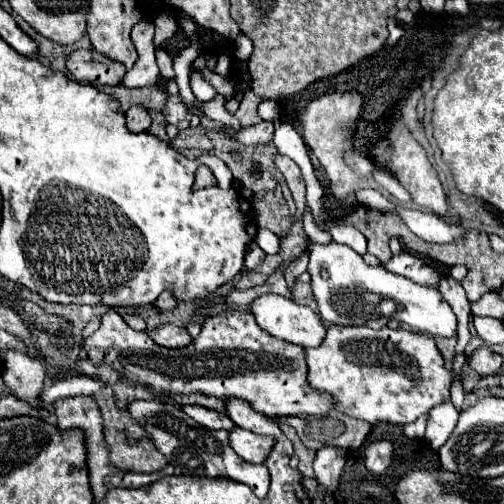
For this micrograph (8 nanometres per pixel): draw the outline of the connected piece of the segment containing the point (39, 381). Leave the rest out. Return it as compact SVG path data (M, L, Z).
M4 352L4 384L22 400L30 400L30 404L38 404L38 394L44 388L46 366L32 354L22 352Z

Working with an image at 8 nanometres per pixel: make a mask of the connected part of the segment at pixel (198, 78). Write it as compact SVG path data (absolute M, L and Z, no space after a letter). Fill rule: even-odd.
M194 66L190 68L190 86L192 86L192 92L194 92L198 102L210 102L218 94L216 88L208 80L204 80L202 72L198 68L194 68Z

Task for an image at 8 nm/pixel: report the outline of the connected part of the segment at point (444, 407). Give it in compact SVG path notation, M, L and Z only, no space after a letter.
M440 404L438 408L430 410L426 426L426 442L434 450L438 450L452 434L456 422L458 422L458 412L452 408L452 404Z

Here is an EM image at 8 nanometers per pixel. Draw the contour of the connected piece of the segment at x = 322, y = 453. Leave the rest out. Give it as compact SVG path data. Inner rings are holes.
M324 446L316 452L314 472L316 472L316 478L320 480L320 488L336 492L344 462L346 462L346 450L342 448Z

